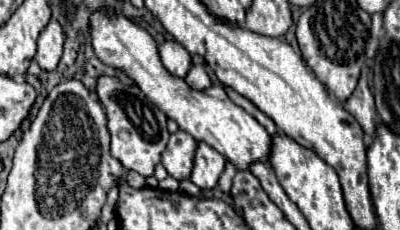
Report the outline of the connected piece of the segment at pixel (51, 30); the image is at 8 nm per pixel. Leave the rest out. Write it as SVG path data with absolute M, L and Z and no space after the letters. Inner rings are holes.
M51 20L37 38L35 60L43 70L51 72L57 68L63 54L63 42L65 42L65 34L61 24L57 20Z

